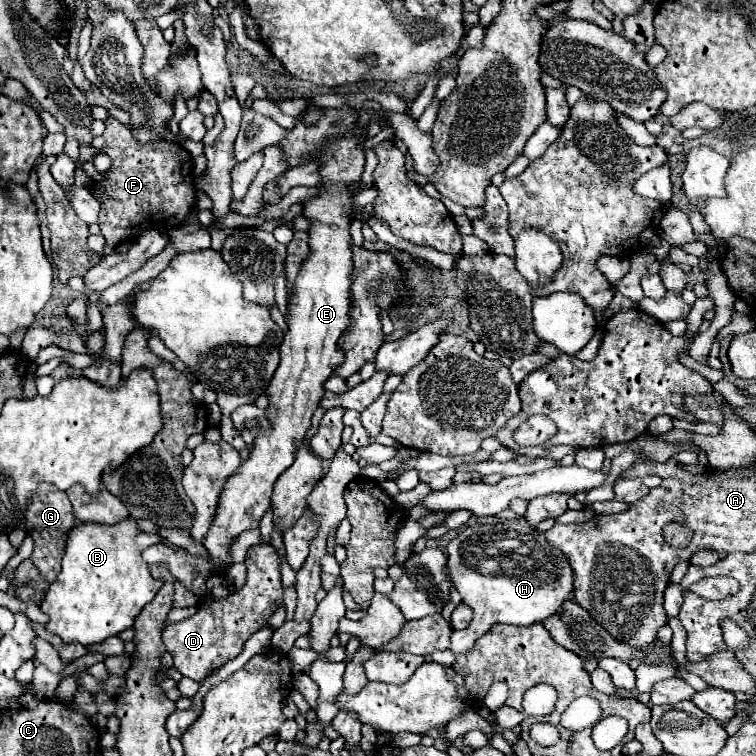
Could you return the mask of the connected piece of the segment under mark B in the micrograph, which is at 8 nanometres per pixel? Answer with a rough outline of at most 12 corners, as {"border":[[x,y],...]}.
{"border":[[131,518],[77,524],[41,602],[63,642],[131,628],[163,586]]}

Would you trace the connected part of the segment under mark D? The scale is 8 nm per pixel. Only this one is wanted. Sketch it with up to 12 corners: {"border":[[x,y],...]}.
{"border":[[249,550],[247,584],[167,624],[175,668],[193,680],[243,650],[283,606],[281,556]]}

